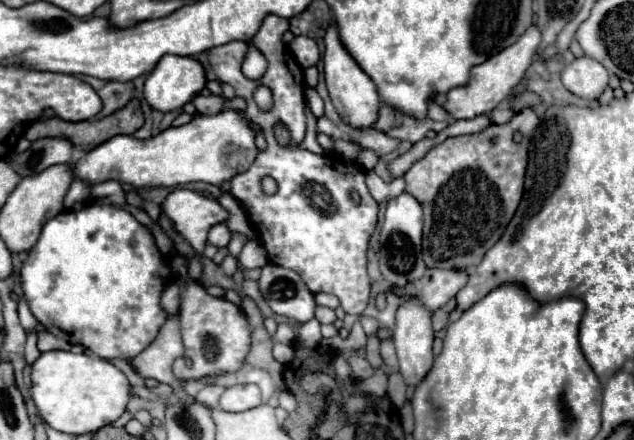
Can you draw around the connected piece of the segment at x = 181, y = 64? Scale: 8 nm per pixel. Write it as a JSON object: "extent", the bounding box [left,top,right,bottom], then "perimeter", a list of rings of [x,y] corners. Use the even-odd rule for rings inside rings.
{"extent":[143,55,207,113],"perimeter":[[[165,55],[155,69],[147,75],[145,79],[145,87],[143,87],[143,97],[145,101],[161,113],[169,113],[175,109],[181,109],[185,103],[193,101],[195,95],[199,95],[199,91],[205,87],[207,79],[205,79],[205,71],[201,67],[199,61],[191,59],[191,57],[179,57],[179,55]]]}

